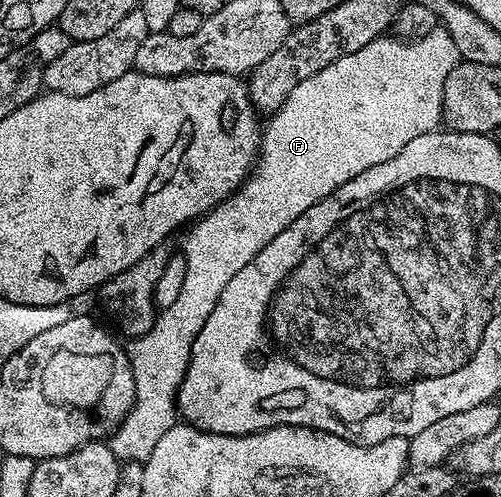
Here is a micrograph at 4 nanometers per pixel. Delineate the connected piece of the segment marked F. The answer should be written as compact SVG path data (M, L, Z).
M386 34L378 40L367 42L367 46L363 46L363 50L355 50L355 54L340 56L338 60L331 62L331 66L323 66L323 70L319 70L319 74L311 74L311 78L303 78L303 82L299 82L299 86L295 86L295 90L291 90L291 94L287 94L281 109L268 117L269 125L266 123L261 133L261 147L257 154L257 162L254 164L252 172L245 177L245 183L233 195L227 197L222 204L214 206L210 212L205 213L188 229L188 232L190 231L189 237L186 238L185 249L183 249L183 255L187 262L187 275L183 278L183 287L179 289L179 298L175 298L175 302L171 302L171 306L160 309L151 330L147 330L147 334L142 336L132 337L130 344L133 345L128 345L129 365L135 378L135 403L133 403L133 409L125 415L125 421L107 440L109 449L117 455L118 460L122 462L148 460L151 450L155 450L159 438L163 438L163 434L167 434L167 430L173 428L179 416L177 391L189 365L191 346L195 342L199 330L203 330L203 322L207 322L211 310L215 310L215 302L219 302L219 294L223 294L223 286L227 286L227 282L231 282L231 278L235 278L235 274L239 274L239 270L243 270L243 266L247 266L247 262L251 262L251 258L255 258L259 254L259 250L263 250L267 246L267 242L279 238L279 234L283 234L283 230L287 230L287 226L291 226L291 222L295 222L295 218L299 218L303 213L308 212L311 206L315 206L320 200L327 198L335 190L339 190L339 186L343 186L343 182L351 182L351 178L363 174L363 170L371 170L371 166L375 166L379 162L387 162L387 158L395 158L399 154L399 150L403 150L403 146L407 146L407 142L411 142L411 138L419 138L419 134L421 134L420 69L417 48L413 44L407 45L404 39L394 38L392 35Z

